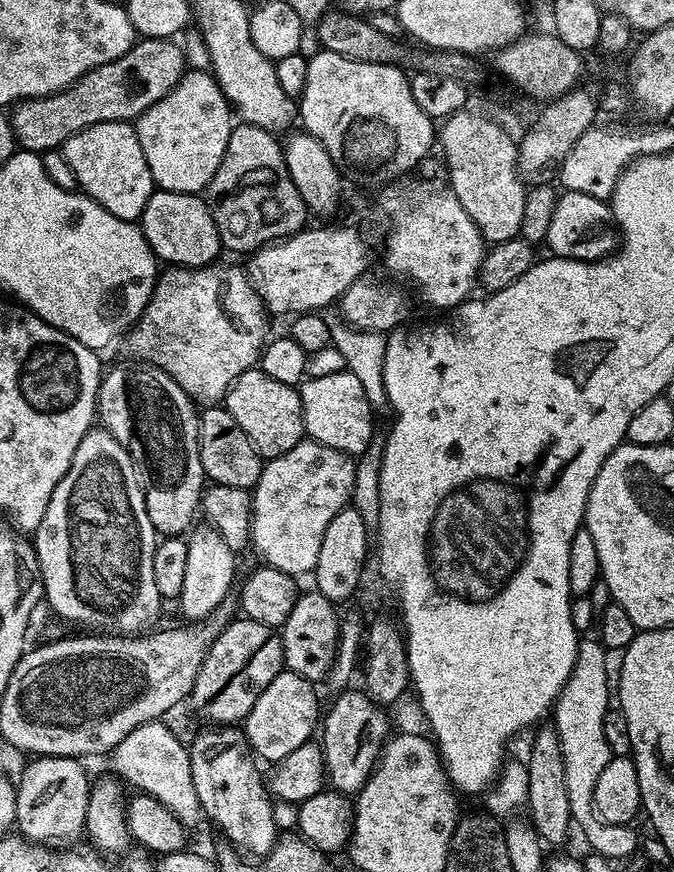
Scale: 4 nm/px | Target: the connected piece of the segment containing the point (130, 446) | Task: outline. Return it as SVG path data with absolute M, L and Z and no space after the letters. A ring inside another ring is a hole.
M151 362L143 363L144 364L116 364L109 372L107 369L107 371L103 373L100 382L100 395L96 397L96 411L98 413L99 423L102 425L104 431L109 432L109 434L130 454L132 465L136 471L136 477L140 480L140 488L144 492L146 514L150 514L150 522L155 526L157 533L168 536L178 536L187 533L189 529L193 527L192 519L198 516L200 498L203 496L206 487L206 477L202 470L202 458L200 457L200 418L198 408L192 397L184 393L182 386L178 386L178 382L174 382L174 378L170 378L161 368L157 368L156 365Z

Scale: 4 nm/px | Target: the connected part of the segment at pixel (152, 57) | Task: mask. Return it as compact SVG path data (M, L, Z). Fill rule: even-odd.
M137 39L132 49L122 58L114 62L106 62L106 66L98 66L90 70L76 84L63 88L42 98L21 100L11 113L12 132L16 135L16 143L23 151L45 153L59 149L74 134L86 130L86 126L94 126L98 122L132 122L140 117L150 106L154 106L164 95L170 94L186 71L183 47L175 39Z

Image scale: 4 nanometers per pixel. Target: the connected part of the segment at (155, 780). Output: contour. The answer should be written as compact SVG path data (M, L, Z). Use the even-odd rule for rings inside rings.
M151 720L149 724L138 726L126 734L110 753L112 759L111 771L129 789L137 793L153 796L166 806L180 819L180 823L185 826L196 824L202 820L198 794L194 790L194 778L190 774L190 758L188 748L164 725L160 720Z

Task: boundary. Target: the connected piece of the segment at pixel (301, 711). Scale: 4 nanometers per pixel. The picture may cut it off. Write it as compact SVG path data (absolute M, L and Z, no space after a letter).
M282 670L258 694L258 702L254 702L254 710L242 721L245 741L253 753L261 761L275 762L286 758L286 754L294 754L298 746L309 743L313 739L312 731L317 731L318 719L322 714L319 700L316 698L317 685L313 681L302 678L296 672Z

